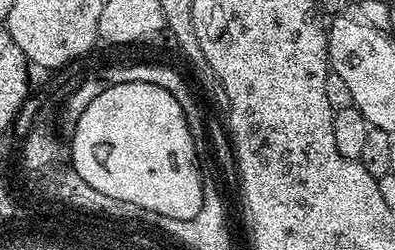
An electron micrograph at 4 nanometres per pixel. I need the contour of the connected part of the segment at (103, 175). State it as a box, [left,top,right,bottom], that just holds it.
[68,83,202,220]

